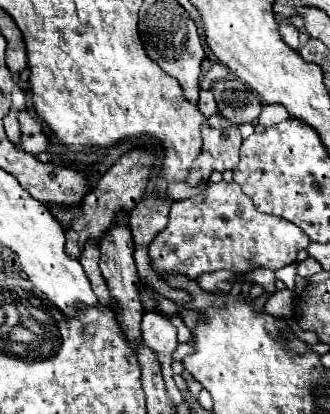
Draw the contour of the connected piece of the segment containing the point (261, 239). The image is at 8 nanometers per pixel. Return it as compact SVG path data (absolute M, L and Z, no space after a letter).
M208 183L204 193L176 201L170 209L170 221L150 243L150 259L160 271L176 271L196 279L200 273L230 269L246 273L246 269L272 269L278 271L284 265L296 261L296 253L306 249L308 235L294 223L276 215L256 211L252 199L240 189L238 183Z

